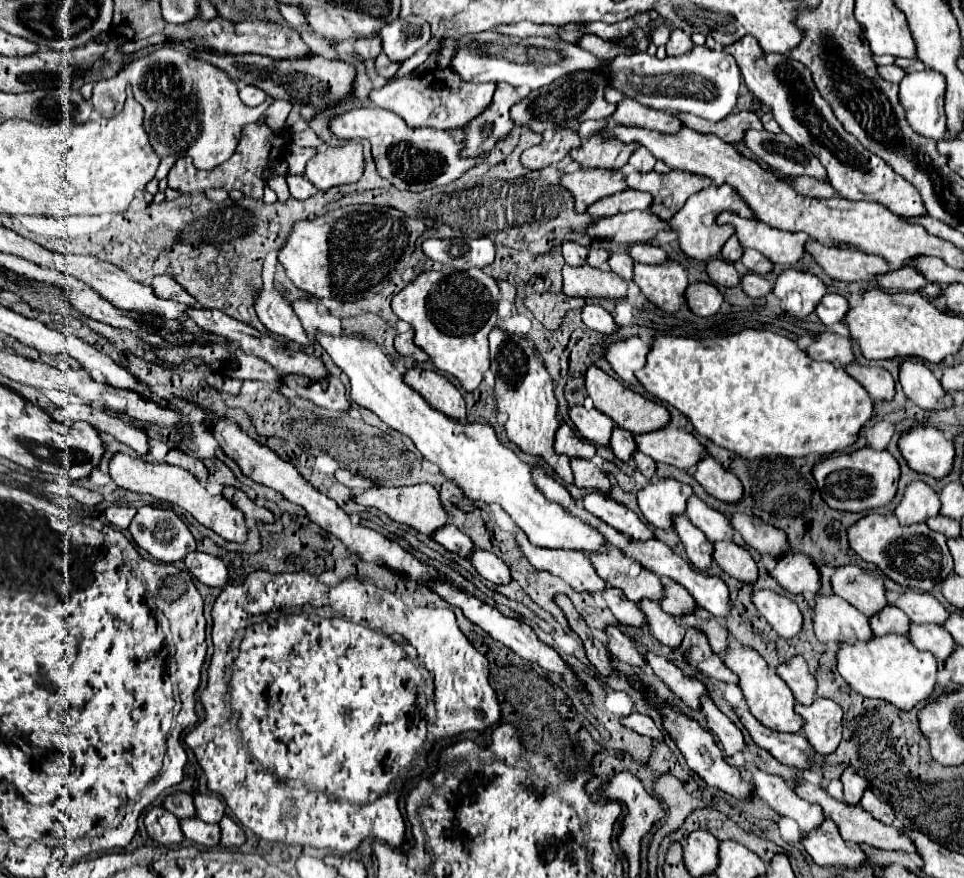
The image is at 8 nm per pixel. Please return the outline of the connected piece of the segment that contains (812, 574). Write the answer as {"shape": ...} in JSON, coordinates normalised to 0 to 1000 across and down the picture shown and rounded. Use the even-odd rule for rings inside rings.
{"shape":[[[815,628],[797,653],[820,675],[849,675],[851,671],[851,653],[832,630]]]}

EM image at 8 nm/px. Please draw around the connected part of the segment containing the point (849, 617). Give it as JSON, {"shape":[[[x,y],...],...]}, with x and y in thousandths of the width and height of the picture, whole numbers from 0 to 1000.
{"shape":[[[846,678],[844,719],[851,730],[861,735],[900,730],[905,726],[900,703],[869,678]]]}

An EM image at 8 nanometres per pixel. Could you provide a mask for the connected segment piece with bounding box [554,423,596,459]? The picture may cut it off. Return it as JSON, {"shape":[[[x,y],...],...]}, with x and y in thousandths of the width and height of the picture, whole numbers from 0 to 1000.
{"shape":[[[587,482],[581,484],[575,509],[577,509],[577,516],[589,518],[593,523],[614,523],[618,518],[618,507],[610,507]]]}

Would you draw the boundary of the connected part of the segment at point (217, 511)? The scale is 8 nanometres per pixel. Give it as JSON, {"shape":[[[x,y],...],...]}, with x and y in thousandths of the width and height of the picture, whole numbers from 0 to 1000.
{"shape":[[[120,516],[118,523],[114,525],[114,543],[118,546],[120,552],[124,552],[133,559],[151,562],[166,571],[174,571],[174,573],[180,573],[180,575],[193,580],[205,596],[220,603],[234,616],[253,618],[257,614],[257,600],[255,600],[253,584],[247,577],[243,577],[232,564],[218,564],[214,559],[214,555],[210,555],[210,550],[193,534],[174,530],[174,527],[154,527],[149,523],[139,523],[135,518]]]}

